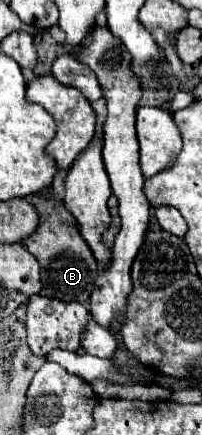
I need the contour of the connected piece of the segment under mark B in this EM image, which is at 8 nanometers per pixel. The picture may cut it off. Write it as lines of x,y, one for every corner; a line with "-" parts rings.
44,194
32,196
32,206
38,212
38,228
34,234
22,240
26,250
38,260
42,268
42,294
62,302
80,302
86,304
94,282
98,276
98,262
92,256
88,244
80,236
72,214
56,198
46,198

